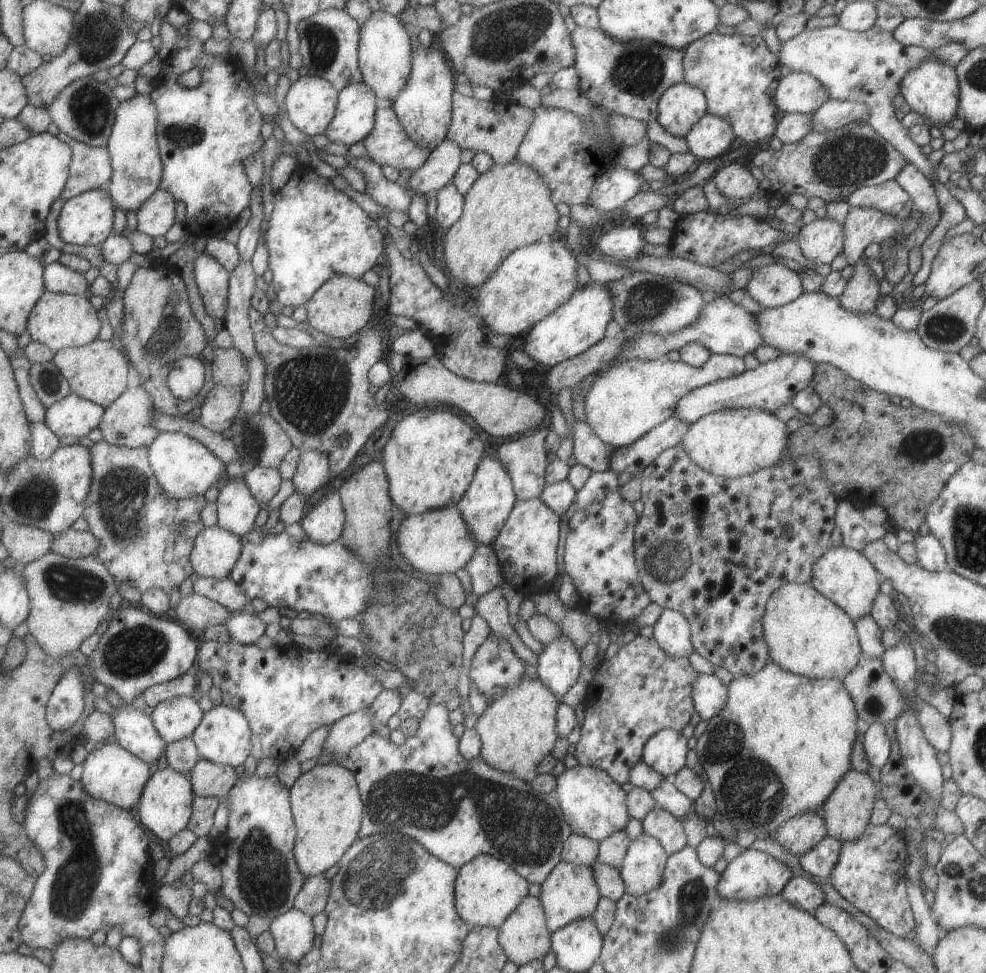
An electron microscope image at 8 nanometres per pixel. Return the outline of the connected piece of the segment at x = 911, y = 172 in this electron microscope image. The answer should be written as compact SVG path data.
M911 163L905 164L894 179L911 197L914 214L920 220L914 232L905 234L906 247L908 251L912 248L920 248L921 243L933 230L940 213L934 188L926 176Z

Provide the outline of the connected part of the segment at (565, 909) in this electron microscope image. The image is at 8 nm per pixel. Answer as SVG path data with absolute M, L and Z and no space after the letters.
M559 861L549 876L540 884L539 900L545 915L547 928L552 933L575 919L590 918L597 906L600 894L591 867Z

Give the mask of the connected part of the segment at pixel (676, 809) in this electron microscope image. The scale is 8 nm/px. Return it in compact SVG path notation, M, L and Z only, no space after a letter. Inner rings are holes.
M664 778L661 785L650 793L659 808L666 810L680 821L694 812L694 801L677 790L671 779Z

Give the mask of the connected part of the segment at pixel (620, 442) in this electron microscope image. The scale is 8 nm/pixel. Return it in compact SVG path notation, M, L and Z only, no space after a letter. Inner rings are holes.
M711 355L699 368L681 361L630 360L601 370L584 394L586 422L593 432L614 449L629 446L654 426L674 414L676 402L683 395L707 383L723 380L745 371L743 359L733 355Z

